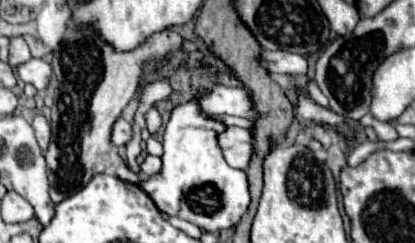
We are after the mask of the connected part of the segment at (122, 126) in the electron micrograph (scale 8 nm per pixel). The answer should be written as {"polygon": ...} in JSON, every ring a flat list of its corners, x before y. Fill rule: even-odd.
{"polygon":[[118,118,116,124,112,126,112,144,114,146,122,146,130,138,132,138,132,126,124,118]]}

